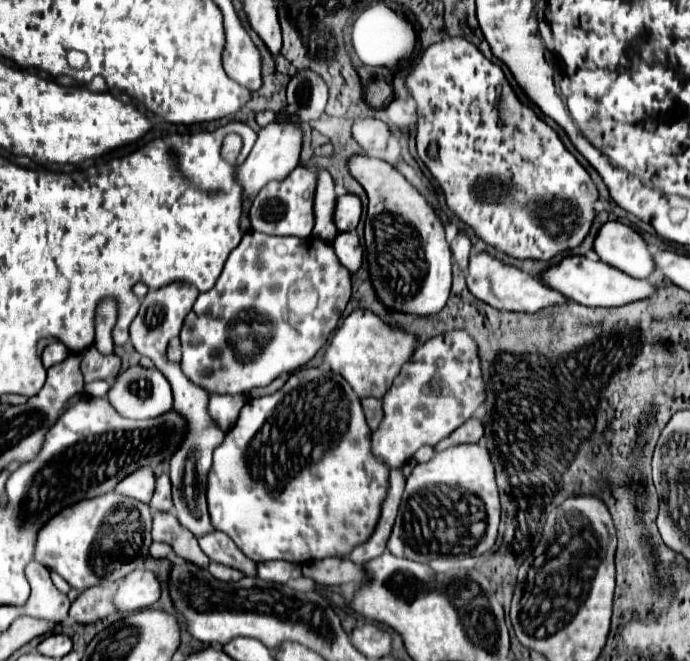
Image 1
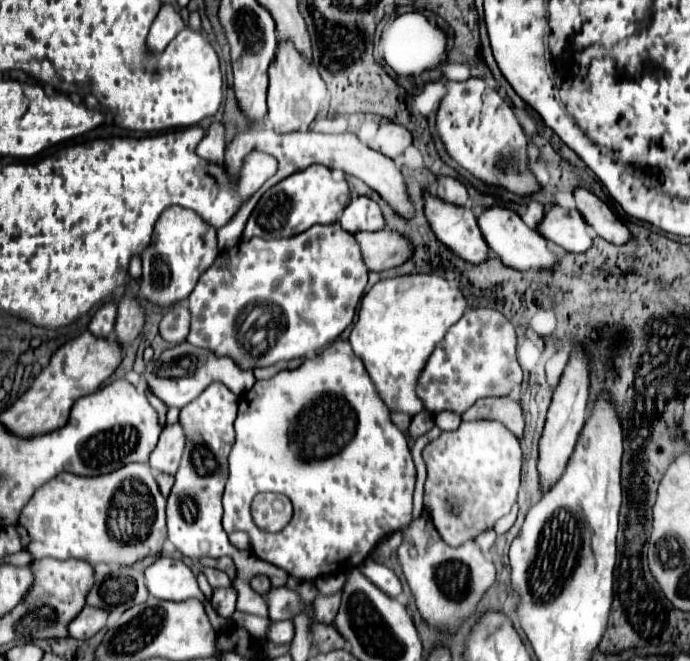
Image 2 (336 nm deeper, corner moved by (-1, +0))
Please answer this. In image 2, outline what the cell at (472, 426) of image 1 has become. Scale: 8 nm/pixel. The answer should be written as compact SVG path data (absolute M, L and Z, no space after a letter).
M481 398L463 416L463 422L471 420L497 420L505 424L517 438L523 434L523 414L515 400L505 398Z

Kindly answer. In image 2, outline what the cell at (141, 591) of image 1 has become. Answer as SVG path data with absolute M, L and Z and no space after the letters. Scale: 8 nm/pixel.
M161 556L151 566L147 566L145 584L149 594L159 600L205 600L195 574L181 560L167 556Z

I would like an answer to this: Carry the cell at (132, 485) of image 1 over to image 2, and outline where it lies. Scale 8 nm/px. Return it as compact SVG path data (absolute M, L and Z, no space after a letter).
M181 424L165 426L159 438L159 444L155 446L153 454L149 456L149 466L153 472L163 474L175 474L181 454L185 448L185 434Z

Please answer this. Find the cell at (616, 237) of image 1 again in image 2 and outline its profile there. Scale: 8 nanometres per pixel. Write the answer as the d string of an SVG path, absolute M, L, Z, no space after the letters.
M553 206L543 222L539 224L539 232L563 248L565 252L587 252L593 246L595 234L591 226L583 220L579 210L567 210L561 206Z

